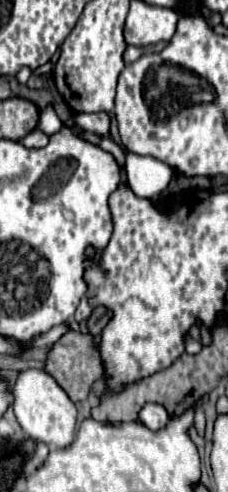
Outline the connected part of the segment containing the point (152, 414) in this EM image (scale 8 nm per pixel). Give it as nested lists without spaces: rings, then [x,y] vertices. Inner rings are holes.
[[[145,403],[137,413],[137,421],[141,425],[147,425],[147,429],[151,431],[157,431],[159,427],[163,427],[167,419],[169,419],[167,411],[163,411],[163,407],[159,407],[157,403]]]

